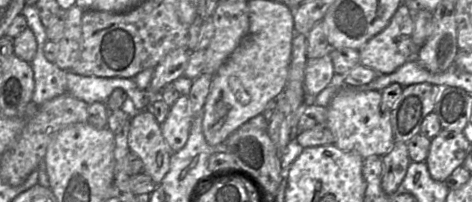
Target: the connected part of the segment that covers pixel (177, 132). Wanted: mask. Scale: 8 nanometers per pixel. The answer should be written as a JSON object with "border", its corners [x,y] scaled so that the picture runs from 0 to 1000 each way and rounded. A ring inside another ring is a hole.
{"border":[[[381,470],[339,614],[343,673],[364,752],[383,743],[394,713],[409,589],[398,480]]]}

